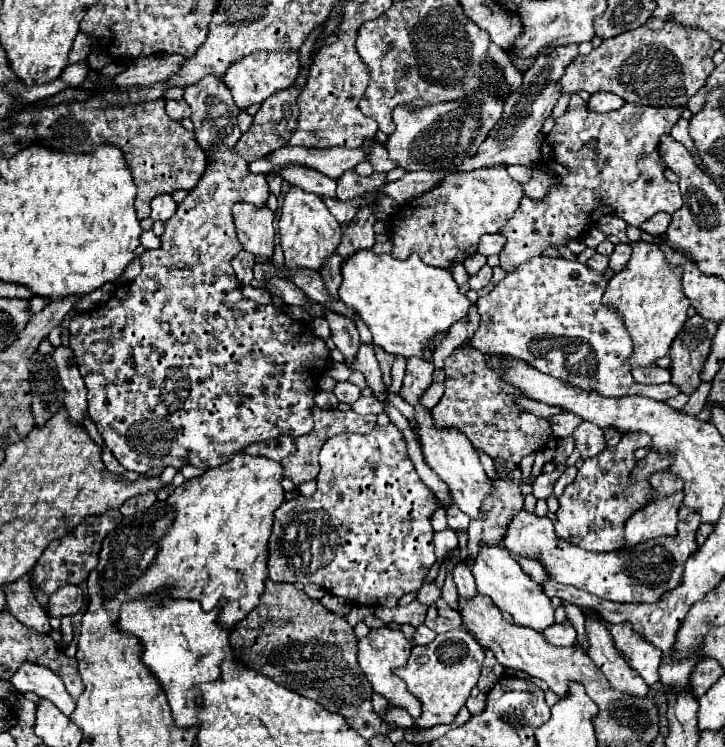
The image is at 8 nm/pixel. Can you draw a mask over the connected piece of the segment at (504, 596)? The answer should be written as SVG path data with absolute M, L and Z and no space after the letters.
M480 543L478 553L472 559L472 575L476 579L478 593L492 597L492 601L500 607L500 611L506 611L512 615L516 625L524 625L524 627L542 631L554 623L554 609L552 609L550 599L546 597L542 585L532 581L532 577L522 571L520 563L510 555L510 551L506 547Z

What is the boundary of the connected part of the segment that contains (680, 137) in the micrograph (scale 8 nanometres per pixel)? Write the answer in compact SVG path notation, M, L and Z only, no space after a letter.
M680 119L680 121L672 127L670 135L672 135L678 143L682 143L688 151L694 151L694 143L692 143L692 139L688 137L688 121L686 121L686 119Z

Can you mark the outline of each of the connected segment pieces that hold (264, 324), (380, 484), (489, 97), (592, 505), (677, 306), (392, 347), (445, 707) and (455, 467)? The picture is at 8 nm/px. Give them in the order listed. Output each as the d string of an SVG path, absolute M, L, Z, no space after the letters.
M222 149L218 157L214 157L214 165L208 165L204 175L200 177L198 185L190 189L188 197L178 205L178 211L170 221L166 221L166 231L160 237L162 247L156 251L144 251L140 255L142 271L140 275L130 281L120 285L114 295L100 307L94 307L86 313L76 315L70 321L70 349L76 355L82 379L88 389L88 413L92 421L96 423L106 449L112 451L112 455L124 465L128 471L134 473L146 473L150 467L166 467L172 465L176 469L182 469L184 465L194 465L202 469L212 469L218 467L226 461L230 461L236 453L240 453L246 445L282 437L282 435L306 435L314 427L312 421L312 409L314 409L314 395L318 391L318 381L328 369L330 363L330 349L326 347L324 339L312 335L308 327L302 327L300 321L294 321L286 311L280 311L278 307L270 305L260 305L252 299L246 299L242 293L242 285L236 279L234 269L230 267L232 257L242 251L240 241L236 239L236 229L234 221L230 217L230 205L234 201L250 201L254 205L264 205L268 197L268 181L266 175L252 175L246 173L248 163L242 161L242 157L236 157L232 149Z
M396 425L374 427L368 435L342 433L320 449L318 489L310 497L286 501L274 513L268 571L272 581L316 583L352 605L396 607L398 599L422 587L422 579L436 561L430 515L438 507L432 491L420 481L406 453L406 441Z
M488 63L482 75L482 85L464 99L426 105L420 109L408 109L406 105L398 105L392 113L396 129L392 135L388 135L384 145L388 157L408 173L448 169L472 157L478 151L480 143L488 137L490 129L502 117L504 99L498 95L500 81L502 77L498 75L498 67Z
M638 433L638 437L622 437L618 447L606 447L596 457L586 459L578 469L576 485L568 485L558 497L560 509L556 511L556 535L588 551L614 551L622 547L624 521L642 509L642 505L646 505L646 497L650 495L648 481L628 481L628 475L636 463L634 451L648 445L650 437Z
M646 241L632 243L632 257L626 267L608 281L608 289L604 293L602 303L606 307L616 309L616 313L626 325L626 331L632 337L634 351L626 359L626 365L630 369L650 367L656 363L656 359L668 355L674 337L680 333L684 321L688 319L686 311L690 307L690 301L686 299L680 287L678 269L666 265L666 259L662 257L662 251L656 243Z
M360 249L342 263L342 285L338 289L338 295L346 307L354 309L356 315L368 325L374 345L380 345L392 355L404 357L420 357L430 337L434 337L438 331L446 333L452 323L468 315L470 307L470 301L460 293L448 269L426 265L418 255L410 255L402 261L392 255L376 255L370 249Z
M454 629L454 631L442 633L428 645L412 647L412 655L410 655L406 667L398 669L396 673L398 673L398 677L402 677L406 681L408 691L422 701L422 715L420 715L420 719L414 721L404 709L390 705L384 719L402 729L408 729L412 725L434 727L438 723L448 723L448 725L454 723L460 707L466 703L466 695L470 695L472 687L478 683L482 661L484 661L484 649L464 629Z
M422 403L414 405L414 419L416 419L416 431L420 435L420 443L422 443L424 461L448 485L452 501L458 505L458 509L470 515L472 519L476 519L482 507L482 497L490 493L490 479L480 465L474 445L458 429L438 427L432 413Z

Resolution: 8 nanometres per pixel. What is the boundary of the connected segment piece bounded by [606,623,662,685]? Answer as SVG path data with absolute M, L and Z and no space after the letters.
M606 623L606 625L612 633L614 645L616 645L618 653L624 657L624 661L632 669L636 669L648 685L654 685L658 681L658 667L662 661L662 651L656 649L654 645L646 643L638 633L634 633L630 623L626 623L626 625Z

